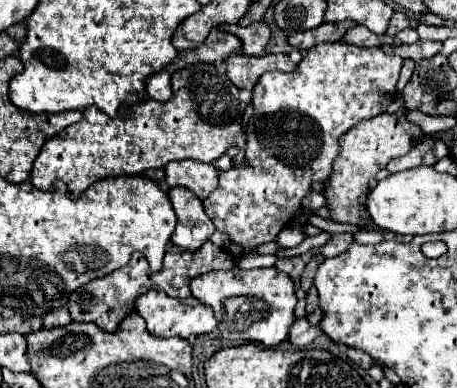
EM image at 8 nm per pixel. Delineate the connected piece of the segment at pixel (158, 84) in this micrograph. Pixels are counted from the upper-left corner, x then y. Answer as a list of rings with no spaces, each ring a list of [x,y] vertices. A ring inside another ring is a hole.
[[[164,69],[160,71],[160,75],[152,75],[152,79],[148,79],[148,95],[156,101],[168,101],[172,99],[172,87],[170,87],[170,71]]]

